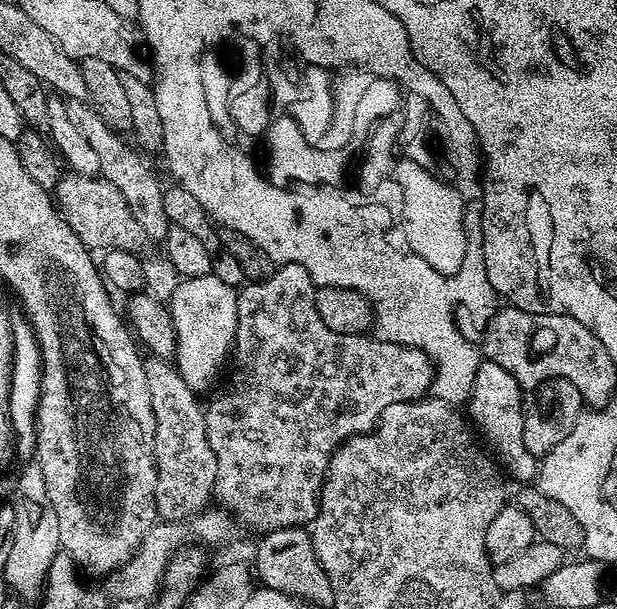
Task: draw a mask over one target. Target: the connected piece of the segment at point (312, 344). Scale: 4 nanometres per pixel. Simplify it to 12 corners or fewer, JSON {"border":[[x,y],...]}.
{"border":[[302,265],[238,291],[213,498],[313,524],[334,452],[434,386],[419,347],[332,333]]}

